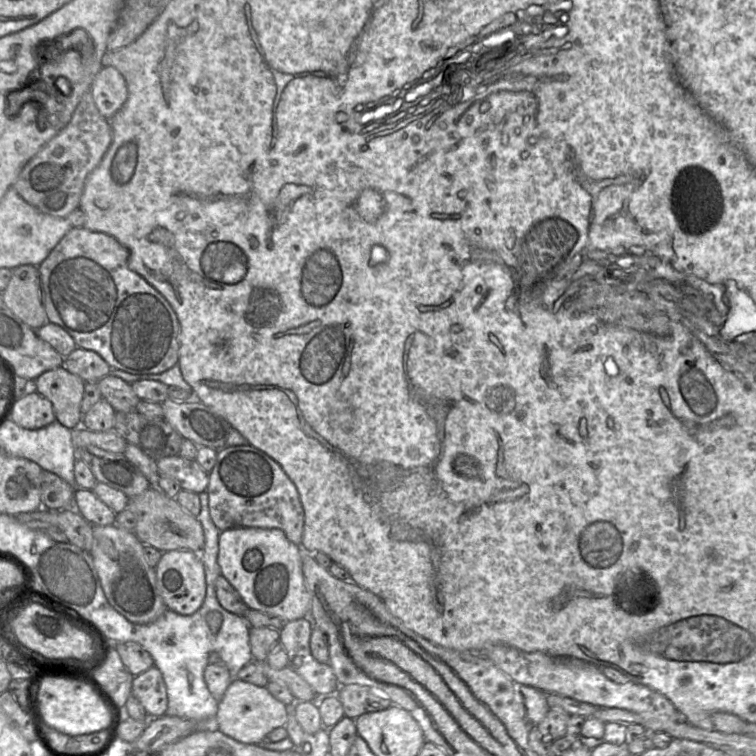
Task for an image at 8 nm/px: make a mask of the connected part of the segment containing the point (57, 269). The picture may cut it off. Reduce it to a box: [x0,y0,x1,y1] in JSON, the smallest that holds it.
[37,227,179,374]

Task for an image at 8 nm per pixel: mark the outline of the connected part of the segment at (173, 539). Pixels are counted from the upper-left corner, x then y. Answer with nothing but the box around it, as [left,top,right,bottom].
[128,487,205,553]

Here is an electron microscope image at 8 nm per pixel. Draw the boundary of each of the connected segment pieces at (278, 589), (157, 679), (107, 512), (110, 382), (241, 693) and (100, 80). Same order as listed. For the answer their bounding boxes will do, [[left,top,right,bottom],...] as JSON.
[[218,527,311,621],[131,666,167,718],[74,488,116,525],[97,374,140,412],[217,678,287,744],[91,66,128,119]]

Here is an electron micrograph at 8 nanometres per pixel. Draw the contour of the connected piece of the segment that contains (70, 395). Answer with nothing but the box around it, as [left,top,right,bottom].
[34,366,83,430]

